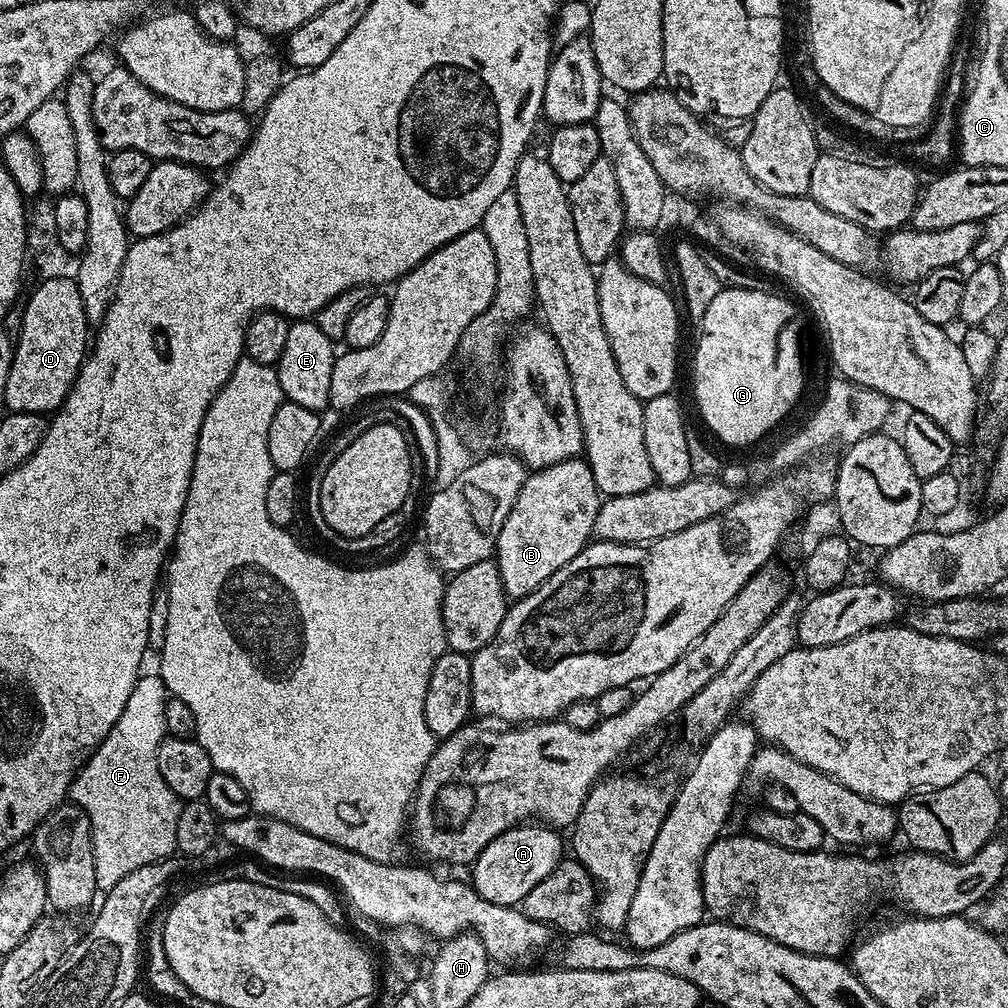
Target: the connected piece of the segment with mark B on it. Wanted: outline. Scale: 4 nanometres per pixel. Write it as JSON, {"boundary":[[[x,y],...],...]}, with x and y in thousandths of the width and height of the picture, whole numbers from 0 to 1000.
{"boundary":[[[582,455],[554,458],[525,470],[502,518],[498,518],[490,549],[498,581],[505,593],[525,591],[542,573],[562,562],[565,554],[583,543],[596,499]]]}

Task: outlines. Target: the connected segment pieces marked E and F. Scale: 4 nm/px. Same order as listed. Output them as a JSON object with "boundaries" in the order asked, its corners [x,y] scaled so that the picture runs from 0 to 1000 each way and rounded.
{"boundaries":[[[[309,316],[289,318],[288,332],[284,334],[280,355],[272,363],[283,398],[314,411],[320,410],[320,405],[324,406],[327,401],[327,375],[331,371],[334,352],[334,342],[323,335],[323,331],[319,331],[319,327],[315,327]]],[[[158,669],[140,670],[133,685],[129,685],[129,692],[121,704],[121,712],[113,716],[113,724],[105,728],[103,735],[92,744],[87,755],[79,761],[79,765],[71,774],[70,797],[82,804],[91,820],[96,882],[106,883],[117,879],[117,875],[121,875],[125,867],[130,867],[140,859],[167,853],[175,845],[177,808],[181,795],[175,791],[173,784],[169,784],[169,780],[165,780],[165,776],[161,776],[161,768],[157,768],[157,740],[165,729],[163,709],[168,692],[167,682],[161,677]]]]}

